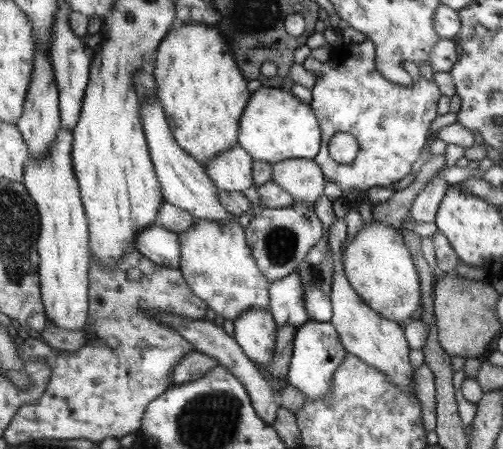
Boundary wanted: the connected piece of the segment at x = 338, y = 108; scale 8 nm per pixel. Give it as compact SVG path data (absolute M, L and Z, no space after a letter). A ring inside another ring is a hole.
M364 39L350 48L342 46L342 58L336 66L334 62L318 62L310 56L301 66L314 74L316 82L311 92L311 108L320 128L324 128L324 152L314 160L328 181L335 182L342 197L346 191L358 189L366 192L372 186L390 187L392 182L402 180L410 173L412 162L418 158L420 148L426 142L426 130L436 118L436 102L441 94L432 79L424 79L412 62L403 63L403 70L410 75L411 84L397 85L385 78L376 68L375 45ZM336 132L352 135L358 146L358 158L348 164L338 164L330 158L327 146L330 137Z

